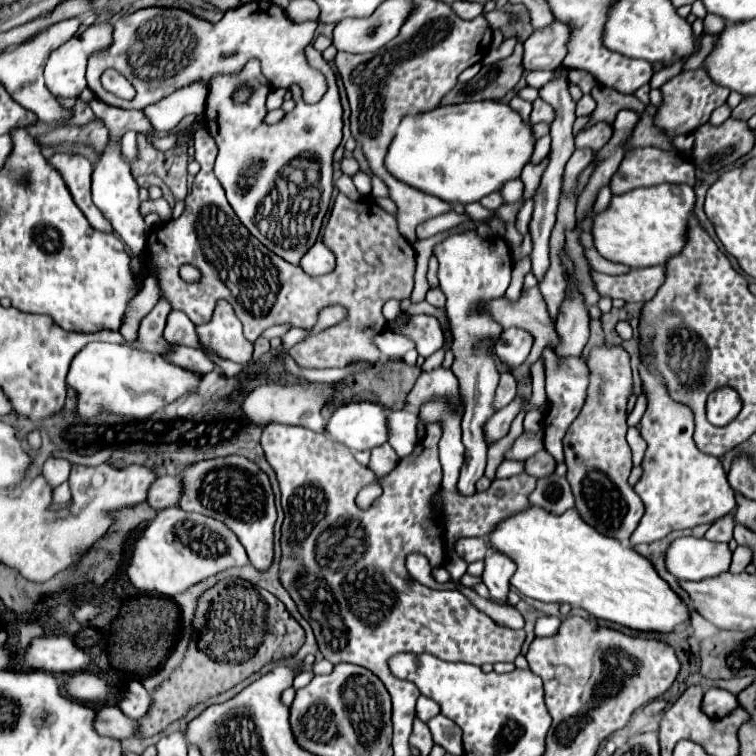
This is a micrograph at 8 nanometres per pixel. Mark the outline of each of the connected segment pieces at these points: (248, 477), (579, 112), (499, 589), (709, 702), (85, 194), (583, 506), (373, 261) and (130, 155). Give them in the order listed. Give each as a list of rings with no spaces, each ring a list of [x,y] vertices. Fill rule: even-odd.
[[[225,456],[191,464],[183,472],[183,480],[185,500],[181,500],[179,506],[187,512],[201,512],[221,520],[237,534],[251,564],[261,572],[269,570],[273,564],[273,526],[277,520],[277,510],[267,474],[261,472],[255,462],[243,456]]]
[[[585,94],[579,102],[577,102],[577,108],[575,108],[575,116],[587,116],[595,110],[595,100],[591,94]]]
[[[493,548],[485,556],[483,582],[495,600],[507,600],[507,592],[511,588],[509,580],[515,574],[515,570],[517,570],[517,564],[509,556],[505,556]]]
[[[711,688],[705,692],[703,712],[711,718],[719,718],[723,714],[729,714],[735,706],[737,706],[737,696],[727,694],[721,688]]]
[[[55,154],[51,158],[51,164],[61,172],[65,184],[69,186],[69,192],[73,194],[75,204],[81,208],[85,218],[95,230],[101,232],[113,232],[111,222],[95,208],[91,200],[91,172],[93,166],[87,158],[83,156],[65,156],[65,154]]]
[[[605,344],[603,348],[593,348],[587,358],[587,366],[591,372],[587,400],[563,440],[567,480],[575,496],[575,510],[581,518],[601,534],[627,544],[641,520],[641,514],[645,512],[641,498],[627,482],[631,472],[631,450],[625,440],[625,406],[631,388],[629,356],[623,348]]]
[[[203,120],[193,136],[193,144],[195,160],[201,164],[201,170],[185,199],[185,210],[177,220],[159,224],[147,238],[147,262],[157,274],[161,300],[167,300],[171,310],[185,312],[189,320],[199,326],[209,322],[215,300],[225,298],[233,304],[243,324],[243,334],[251,342],[255,342],[265,328],[277,324],[311,332],[317,310],[325,304],[341,304],[349,312],[345,322],[321,334],[307,334],[303,342],[288,350],[289,355],[303,368],[345,368],[361,360],[379,362],[381,352],[373,338],[387,326],[381,316],[381,306],[387,300],[407,300],[413,290],[415,250],[397,230],[397,220],[371,198],[353,202],[345,194],[339,194],[322,235],[322,242],[335,254],[337,266],[325,276],[311,278],[301,272],[299,266],[289,264],[263,246],[235,216],[225,198],[225,190],[213,174],[217,148]],[[183,262],[199,266],[203,272],[201,282],[183,284],[179,278],[179,266]]]
[[[127,132],[121,140],[121,146],[123,146],[123,156],[127,160],[135,160],[139,158],[139,150],[137,150],[137,132]]]

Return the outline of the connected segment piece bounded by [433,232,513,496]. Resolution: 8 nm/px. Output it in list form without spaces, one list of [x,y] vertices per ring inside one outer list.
[[[475,232],[449,236],[441,244],[437,244],[433,252],[439,260],[437,278],[439,278],[439,288],[447,298],[445,310],[453,334],[455,362],[451,370],[459,380],[459,394],[463,402],[461,428],[463,428],[463,444],[467,452],[465,452],[465,462],[461,468],[457,488],[461,494],[469,496],[473,494],[473,482],[477,482],[485,470],[485,458],[487,458],[485,424],[497,412],[493,402],[499,384],[499,372],[493,360],[493,348],[503,332],[503,328],[493,318],[487,318],[487,314],[481,312],[481,304],[505,294],[511,282],[513,260],[511,260],[511,250],[503,238],[481,240]]]

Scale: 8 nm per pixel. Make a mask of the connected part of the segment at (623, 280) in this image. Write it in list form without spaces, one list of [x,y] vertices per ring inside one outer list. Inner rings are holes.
[[[665,266],[639,268],[623,276],[607,276],[601,272],[593,272],[593,280],[601,296],[621,298],[625,302],[645,302],[651,300],[651,296],[665,282]]]

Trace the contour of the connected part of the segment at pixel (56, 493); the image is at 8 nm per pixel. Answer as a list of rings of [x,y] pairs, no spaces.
[[[63,482],[63,484],[59,484],[53,490],[53,500],[55,500],[55,504],[65,504],[65,502],[71,500],[71,486],[69,486],[69,482]]]

